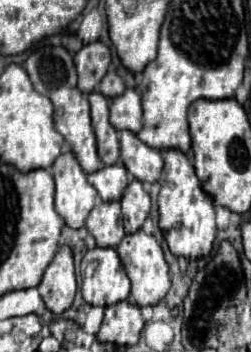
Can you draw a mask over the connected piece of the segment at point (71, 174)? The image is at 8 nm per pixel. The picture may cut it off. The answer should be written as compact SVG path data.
M71 151L61 153L49 171L55 179L55 211L67 227L81 229L97 203L97 191L87 183L87 175Z

